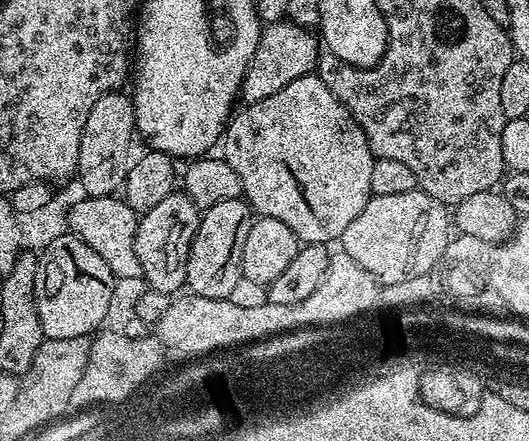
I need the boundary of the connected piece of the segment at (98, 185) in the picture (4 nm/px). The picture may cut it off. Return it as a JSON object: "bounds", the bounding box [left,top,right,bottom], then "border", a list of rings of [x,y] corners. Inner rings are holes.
{"bounds":[76,92,136,198],"border":[[[113,92],[102,96],[90,116],[86,116],[86,128],[82,128],[82,144],[78,144],[76,174],[80,186],[89,198],[115,195],[123,187],[132,154],[132,138],[136,134],[136,121],[131,97],[124,92]]]}

